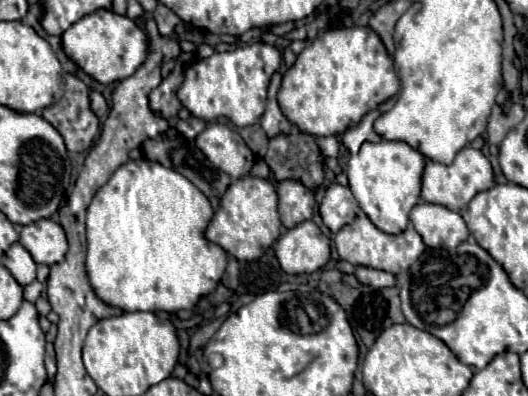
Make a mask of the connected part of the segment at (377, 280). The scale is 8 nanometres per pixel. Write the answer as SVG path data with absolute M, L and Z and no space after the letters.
M358 266L356 268L356 278L372 288L386 288L386 286L396 286L398 278L390 272L384 270L376 270L376 268L366 268L366 266Z

